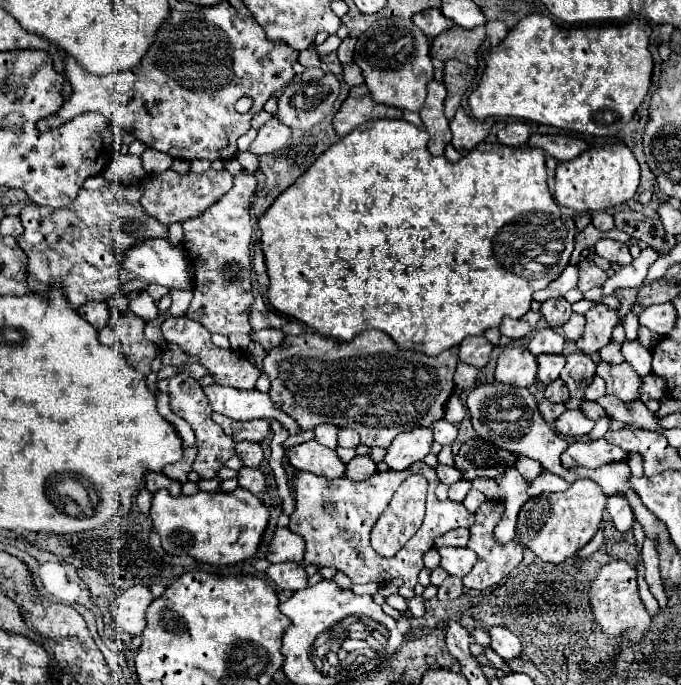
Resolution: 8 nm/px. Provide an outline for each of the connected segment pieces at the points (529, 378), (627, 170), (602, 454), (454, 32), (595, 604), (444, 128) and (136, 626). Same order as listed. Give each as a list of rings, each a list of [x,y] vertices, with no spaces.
[[[504,347],[498,357],[494,377],[512,387],[530,387],[536,383],[536,371],[538,363],[530,351],[522,347]]]
[[[600,145],[600,147],[590,147],[588,151],[584,151],[572,161],[558,163],[556,177],[554,177],[554,197],[562,207],[570,207],[576,213],[594,213],[594,211],[604,211],[608,207],[622,205],[628,199],[632,199],[638,189],[638,181],[640,181],[640,165],[634,153],[626,145]]]
[[[606,439],[596,441],[574,441],[568,445],[568,449],[562,453],[562,465],[564,467],[586,467],[596,469],[606,463],[622,461],[626,457],[626,451],[610,445]]]
[[[452,27],[438,37],[432,39],[432,57],[438,61],[448,61],[448,59],[458,59],[464,61],[472,67],[478,65],[476,51],[486,39],[486,29],[484,27],[474,27],[474,29],[462,29],[462,27]]]
[[[610,561],[598,573],[596,581],[590,587],[590,603],[598,625],[610,637],[626,635],[630,641],[640,641],[650,625],[650,615],[642,605],[638,585],[636,585],[636,569],[630,567],[626,561]]]
[[[430,81],[428,97],[420,111],[420,117],[422,117],[422,123],[428,131],[428,135],[430,135],[428,149],[432,155],[444,155],[444,147],[452,139],[448,119],[444,117],[444,97],[446,97],[446,87],[438,81]]]
[[[134,585],[126,591],[122,591],[110,605],[112,613],[112,625],[118,631],[130,633],[130,635],[140,635],[144,631],[144,615],[146,607],[154,601],[152,593],[144,585]]]

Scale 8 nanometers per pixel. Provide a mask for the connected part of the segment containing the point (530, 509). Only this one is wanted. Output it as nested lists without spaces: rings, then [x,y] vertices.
[[[578,479],[566,493],[552,493],[548,497],[528,499],[518,515],[518,539],[532,549],[542,561],[562,563],[580,551],[598,531],[606,495],[590,479]]]

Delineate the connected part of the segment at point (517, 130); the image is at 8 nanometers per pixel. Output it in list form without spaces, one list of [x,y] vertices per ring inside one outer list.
[[[510,121],[502,131],[498,131],[498,141],[508,147],[524,145],[530,137],[530,127],[524,121]]]

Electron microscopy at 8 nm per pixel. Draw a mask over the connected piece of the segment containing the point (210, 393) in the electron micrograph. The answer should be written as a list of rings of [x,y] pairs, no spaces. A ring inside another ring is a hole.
[[[218,383],[204,387],[206,397],[214,411],[224,413],[236,421],[252,421],[252,419],[276,419],[280,421],[290,435],[298,433],[300,427],[294,419],[290,419],[284,411],[278,411],[266,393],[258,389],[240,391],[234,387],[224,387]]]

